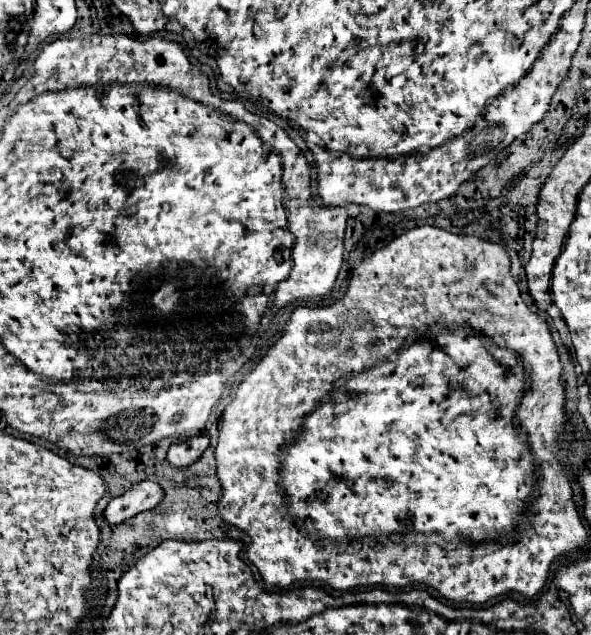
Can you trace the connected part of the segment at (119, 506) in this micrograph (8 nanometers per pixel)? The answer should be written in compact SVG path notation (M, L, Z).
M141 481L131 489L127 489L121 497L111 499L103 515L111 525L117 525L129 517L135 517L141 511L155 509L163 501L163 497L165 497L165 491L159 483Z

